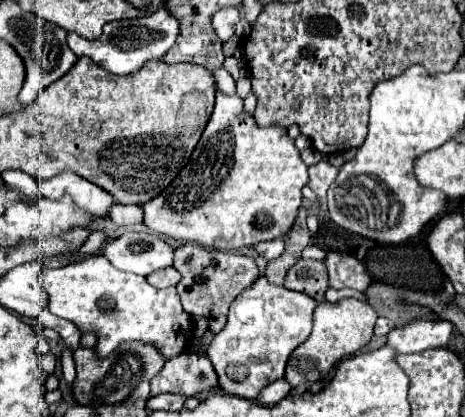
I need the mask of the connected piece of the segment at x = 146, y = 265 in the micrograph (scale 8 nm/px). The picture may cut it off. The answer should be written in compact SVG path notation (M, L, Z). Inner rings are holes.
M124 233L118 239L112 239L112 241L108 241L104 245L104 255L120 271L130 271L130 273L148 277L156 269L172 265L172 261L174 261L174 247L168 241L164 241L162 237L154 235L154 233Z

